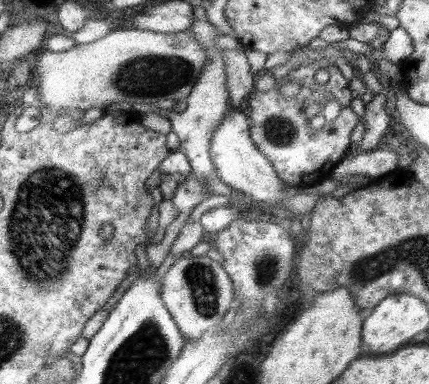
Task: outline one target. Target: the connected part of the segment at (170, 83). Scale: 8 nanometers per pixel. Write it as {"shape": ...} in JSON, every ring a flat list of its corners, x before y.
{"shape":[[119,28,111,30,111,33,93,43,77,44,73,51,41,53,35,59,31,76,32,83,40,89,40,101,55,113,75,110,86,112,93,107,104,109,106,105,122,101,131,104,154,104,159,99,171,99,176,102,185,100,207,62,207,50,193,38,190,31,157,33,144,29]]}

